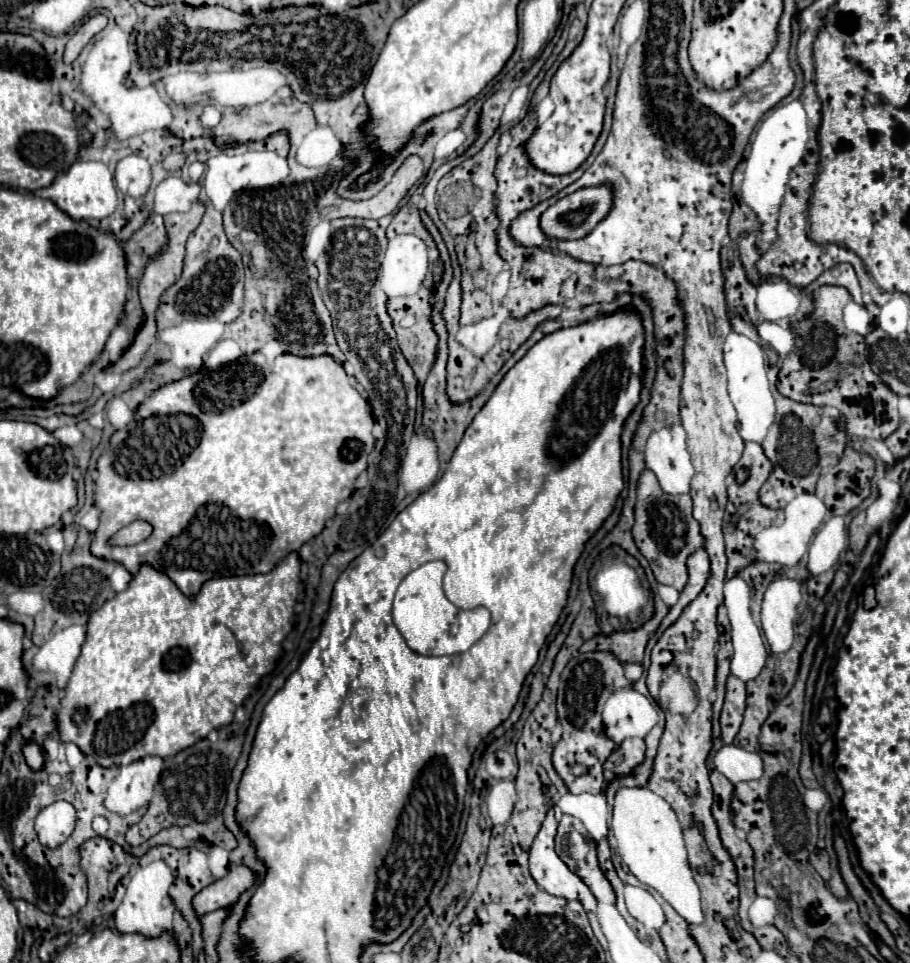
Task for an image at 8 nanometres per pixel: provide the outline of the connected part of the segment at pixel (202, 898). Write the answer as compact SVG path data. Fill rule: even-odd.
M230 866L228 874L220 880L214 880L208 888L202 888L194 898L192 906L198 916L230 908L238 896L254 884L254 874L246 866Z

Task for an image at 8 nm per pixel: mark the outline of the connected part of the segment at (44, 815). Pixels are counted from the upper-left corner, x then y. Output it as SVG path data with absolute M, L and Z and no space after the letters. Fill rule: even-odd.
M70 802L50 804L36 818L36 834L40 838L40 844L48 848L58 848L72 834L74 822L76 812Z

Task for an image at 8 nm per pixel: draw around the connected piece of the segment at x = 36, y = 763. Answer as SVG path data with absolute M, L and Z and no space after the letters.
M30 740L24 742L24 746L22 746L22 754L24 754L24 758L26 758L26 764L28 764L34 772L40 772L40 770L44 768L44 758L42 758L38 746L32 746Z

